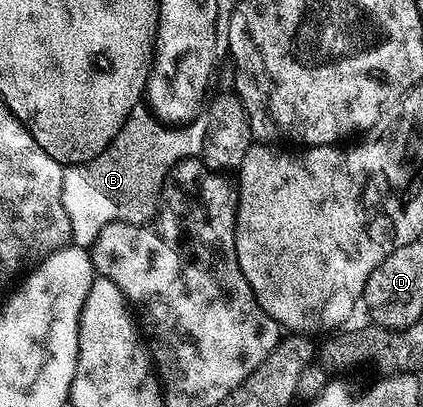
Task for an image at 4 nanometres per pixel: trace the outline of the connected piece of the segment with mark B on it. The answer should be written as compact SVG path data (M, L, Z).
M145 105L137 106L104 152L100 152L87 162L67 165L62 171L62 199L64 212L68 212L71 243L83 248L93 246L96 236L100 236L100 228L112 222L131 222L137 226L149 223L160 205L162 186L166 182L166 177L170 175L170 169L186 158L201 155L205 139L205 121L195 120L181 128L169 128L154 118Z

